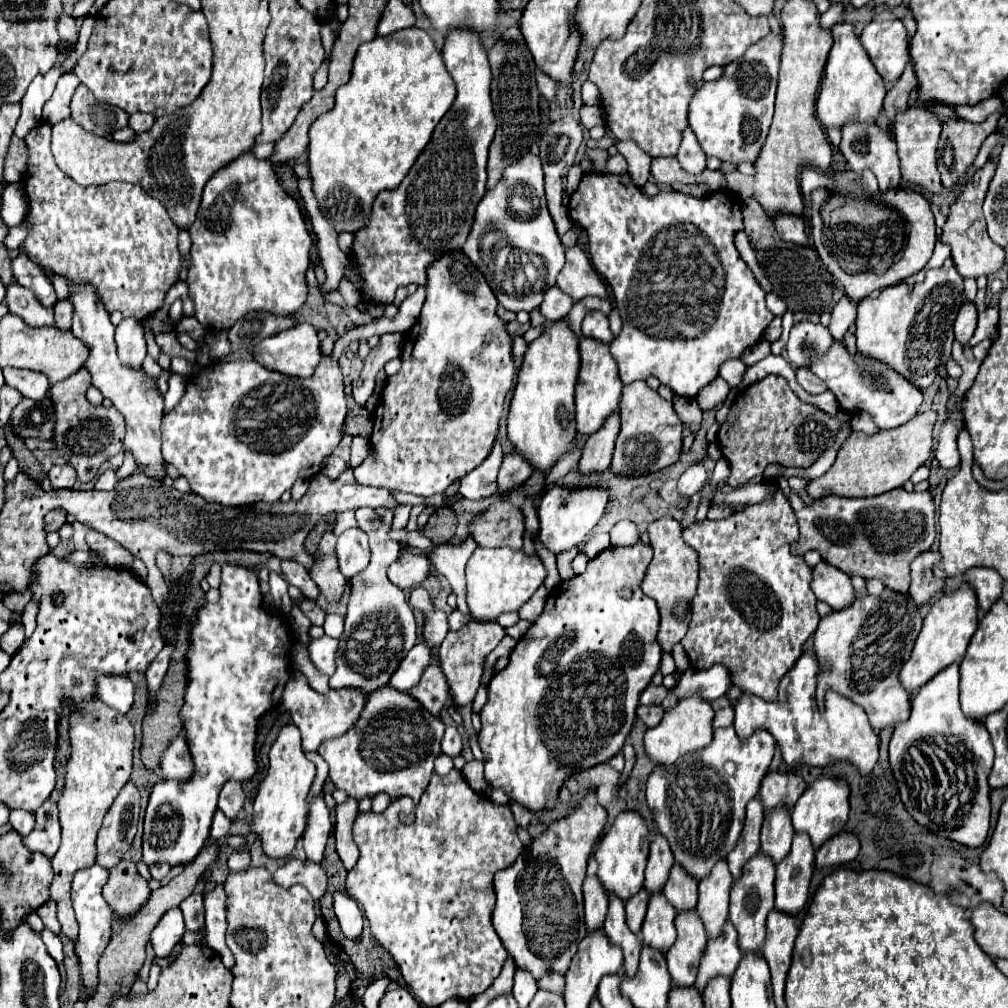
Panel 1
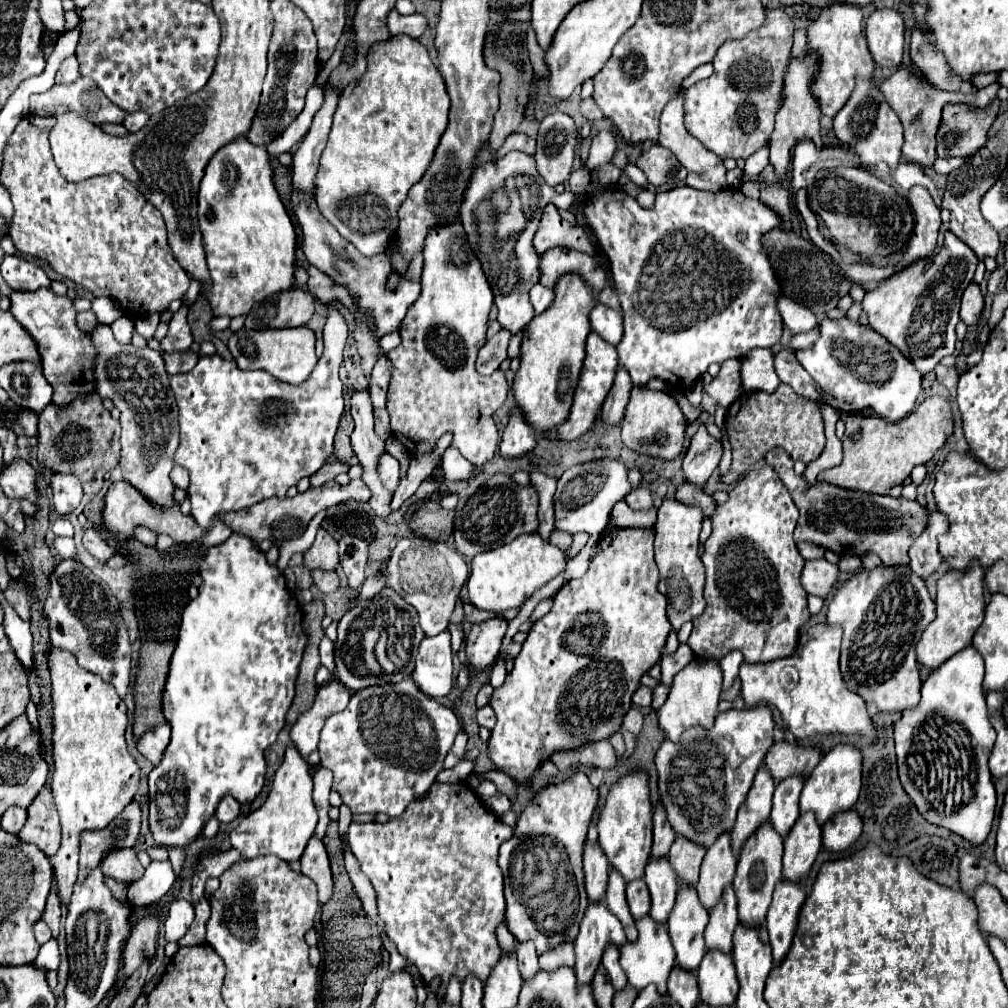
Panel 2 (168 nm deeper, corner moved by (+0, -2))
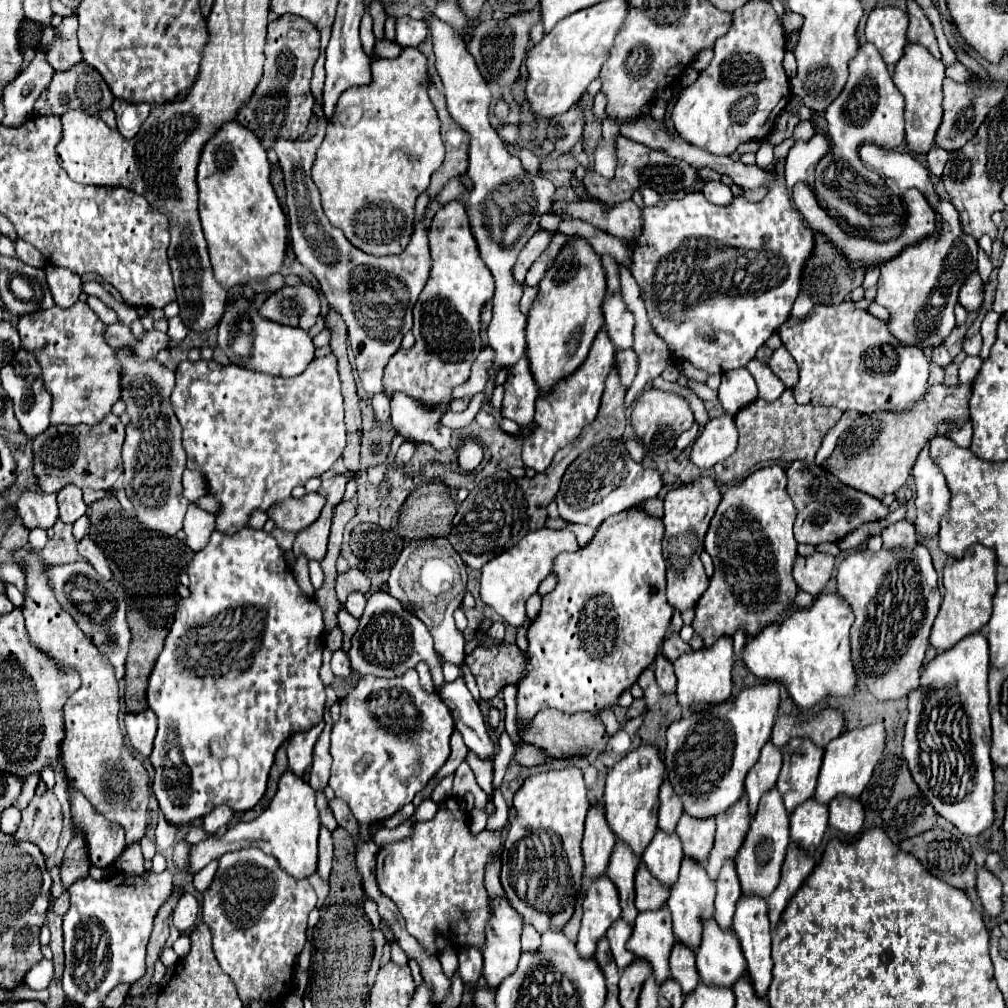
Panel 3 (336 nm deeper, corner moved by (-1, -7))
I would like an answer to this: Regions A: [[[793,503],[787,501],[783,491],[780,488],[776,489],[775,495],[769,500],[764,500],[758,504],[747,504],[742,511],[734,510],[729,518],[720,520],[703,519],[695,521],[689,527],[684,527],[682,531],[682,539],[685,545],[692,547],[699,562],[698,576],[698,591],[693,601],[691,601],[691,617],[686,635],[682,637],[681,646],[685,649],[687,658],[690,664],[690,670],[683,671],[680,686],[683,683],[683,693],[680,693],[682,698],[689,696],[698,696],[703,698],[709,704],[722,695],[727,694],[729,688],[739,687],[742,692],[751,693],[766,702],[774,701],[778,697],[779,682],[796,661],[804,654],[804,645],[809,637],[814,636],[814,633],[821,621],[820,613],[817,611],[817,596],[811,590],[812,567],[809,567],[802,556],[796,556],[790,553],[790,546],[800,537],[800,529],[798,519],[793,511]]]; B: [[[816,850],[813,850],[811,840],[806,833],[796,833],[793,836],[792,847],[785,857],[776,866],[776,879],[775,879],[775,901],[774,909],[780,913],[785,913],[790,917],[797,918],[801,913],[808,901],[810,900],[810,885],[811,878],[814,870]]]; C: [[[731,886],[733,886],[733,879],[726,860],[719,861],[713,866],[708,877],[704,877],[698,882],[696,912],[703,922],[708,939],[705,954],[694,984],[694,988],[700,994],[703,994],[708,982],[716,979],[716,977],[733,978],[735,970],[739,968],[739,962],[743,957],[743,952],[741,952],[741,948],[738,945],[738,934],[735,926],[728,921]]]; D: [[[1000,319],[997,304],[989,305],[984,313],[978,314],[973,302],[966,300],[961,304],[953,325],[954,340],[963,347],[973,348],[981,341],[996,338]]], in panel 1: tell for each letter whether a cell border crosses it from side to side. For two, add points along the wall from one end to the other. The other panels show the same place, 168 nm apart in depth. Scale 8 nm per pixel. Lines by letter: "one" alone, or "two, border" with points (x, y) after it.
A: two, border (690, 669), (701, 670), (709, 668), (713, 664), (721, 664), (728, 672), (732, 686)
B: one
C: two, border (727, 919), (722, 926), (722, 932), (717, 937), (708, 940)
D: two, border (978, 314), (977, 323), (967, 343), (968, 345)

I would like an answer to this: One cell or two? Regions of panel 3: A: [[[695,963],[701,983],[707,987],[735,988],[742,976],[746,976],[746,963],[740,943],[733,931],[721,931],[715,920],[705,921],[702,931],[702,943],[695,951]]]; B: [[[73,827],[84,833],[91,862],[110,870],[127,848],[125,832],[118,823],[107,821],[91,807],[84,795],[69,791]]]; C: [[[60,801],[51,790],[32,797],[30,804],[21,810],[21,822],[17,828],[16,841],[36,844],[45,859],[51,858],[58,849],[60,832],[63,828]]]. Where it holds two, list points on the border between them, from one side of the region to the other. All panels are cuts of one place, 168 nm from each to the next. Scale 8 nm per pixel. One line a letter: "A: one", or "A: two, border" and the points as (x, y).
A: one
B: one
C: one

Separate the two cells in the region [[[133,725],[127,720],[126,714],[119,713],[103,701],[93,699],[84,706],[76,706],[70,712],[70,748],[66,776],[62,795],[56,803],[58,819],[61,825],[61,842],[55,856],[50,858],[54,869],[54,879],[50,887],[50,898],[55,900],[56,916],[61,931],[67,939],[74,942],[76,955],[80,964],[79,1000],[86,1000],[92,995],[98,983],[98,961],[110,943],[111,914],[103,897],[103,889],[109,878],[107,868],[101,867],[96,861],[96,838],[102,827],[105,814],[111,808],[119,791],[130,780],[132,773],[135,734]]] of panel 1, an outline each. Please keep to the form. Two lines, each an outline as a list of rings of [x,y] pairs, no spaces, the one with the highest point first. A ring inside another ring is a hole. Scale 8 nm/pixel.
[[[93,699],[70,712],[70,748],[62,795],[56,803],[61,825],[61,842],[55,856],[50,858],[54,879],[50,898],[55,900],[56,916],[67,939],[76,941],[79,932],[70,891],[77,872],[97,864],[96,838],[105,814],[132,773],[135,734],[126,714],[119,713],[103,701]]]
[[[96,864],[77,872],[72,881],[70,894],[79,929],[74,942],[80,964],[79,1000],[86,1000],[86,997],[94,992],[94,987],[98,983],[98,961],[103,950],[110,943],[111,914],[102,894],[108,878],[109,871],[107,868]]]

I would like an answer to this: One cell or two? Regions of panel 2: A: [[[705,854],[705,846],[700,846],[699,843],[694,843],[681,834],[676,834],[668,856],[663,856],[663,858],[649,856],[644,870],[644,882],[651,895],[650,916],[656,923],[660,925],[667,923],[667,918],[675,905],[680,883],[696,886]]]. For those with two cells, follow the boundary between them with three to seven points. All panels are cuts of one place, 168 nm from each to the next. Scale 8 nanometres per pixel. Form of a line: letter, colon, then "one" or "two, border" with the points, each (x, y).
A: two, border (668, 856), (668, 861), (674, 868), (679, 883)

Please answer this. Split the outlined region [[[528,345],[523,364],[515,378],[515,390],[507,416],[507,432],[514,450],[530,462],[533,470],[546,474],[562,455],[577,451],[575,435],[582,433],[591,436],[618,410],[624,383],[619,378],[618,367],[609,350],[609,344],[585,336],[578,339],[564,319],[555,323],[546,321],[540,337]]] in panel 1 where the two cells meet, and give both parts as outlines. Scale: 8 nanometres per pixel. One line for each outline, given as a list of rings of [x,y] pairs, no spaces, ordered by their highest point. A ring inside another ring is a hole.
[[[566,320],[555,321],[555,323],[546,321],[540,337],[528,345],[522,360],[523,364],[518,369],[515,378],[515,390],[507,416],[507,432],[514,450],[530,462],[533,470],[546,474],[562,455],[575,453],[578,449],[575,444],[575,435],[578,432],[574,402],[574,390],[580,366],[578,337],[570,329]]]
[[[582,336],[578,339],[578,349],[580,366],[574,390],[576,428],[579,434],[591,436],[618,410],[624,383],[619,378],[618,367],[609,350],[609,344]]]

